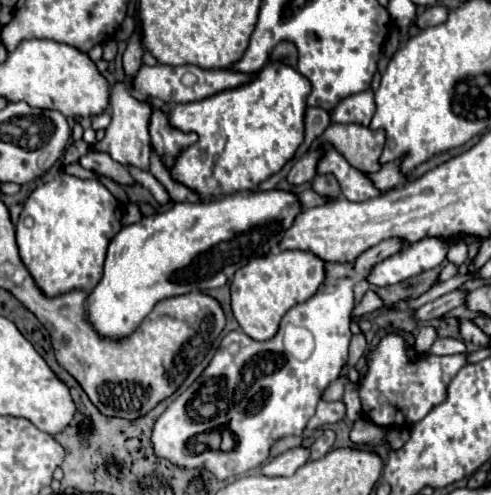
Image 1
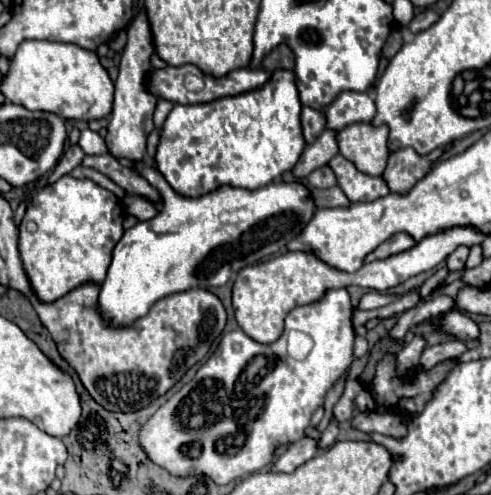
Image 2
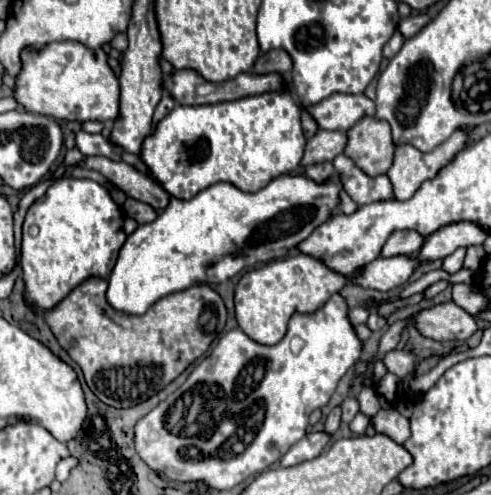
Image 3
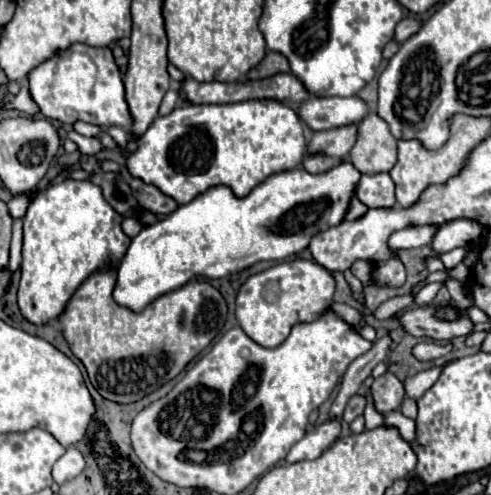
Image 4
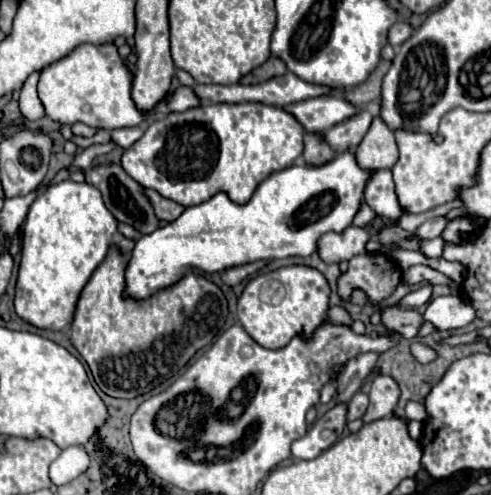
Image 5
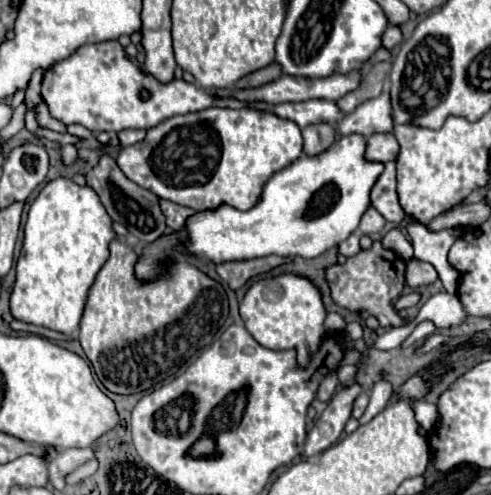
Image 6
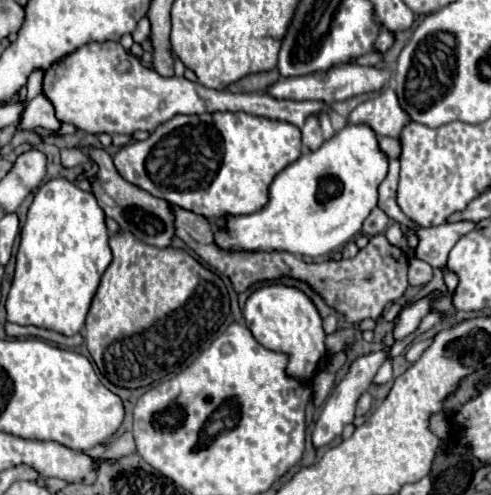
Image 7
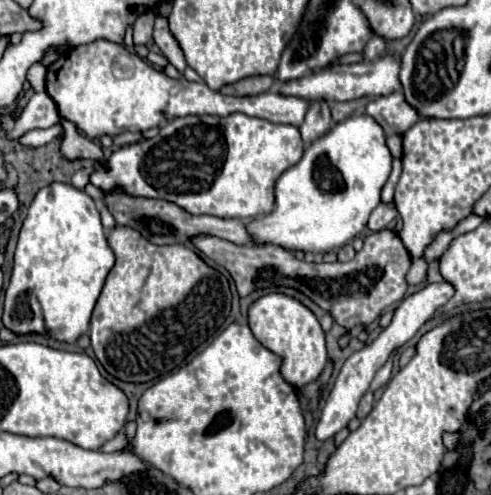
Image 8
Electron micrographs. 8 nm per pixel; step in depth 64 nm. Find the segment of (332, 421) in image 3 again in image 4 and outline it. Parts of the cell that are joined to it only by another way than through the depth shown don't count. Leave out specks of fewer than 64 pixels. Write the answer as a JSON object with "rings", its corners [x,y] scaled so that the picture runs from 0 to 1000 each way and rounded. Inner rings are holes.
{"rings":[[[782,679],[782,683],[766,687],[766,695],[762,695],[758,707],[749,707],[749,711],[737,715],[737,719],[729,719],[729,723],[705,743],[701,764],[697,764],[697,772],[692,772],[688,800],[684,800],[684,808],[676,812],[672,840],[680,840],[680,844],[692,844],[692,840],[697,840],[701,820],[709,816],[709,808],[729,792],[733,776],[754,760],[758,743],[762,743],[770,731],[786,727],[790,707],[794,707],[794,683]]]}

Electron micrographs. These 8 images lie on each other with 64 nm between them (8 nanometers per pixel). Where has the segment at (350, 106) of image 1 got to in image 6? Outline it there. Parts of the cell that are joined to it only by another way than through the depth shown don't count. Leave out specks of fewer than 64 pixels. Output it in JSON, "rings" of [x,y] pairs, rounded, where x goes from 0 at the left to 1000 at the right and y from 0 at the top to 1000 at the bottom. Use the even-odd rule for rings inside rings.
{"rings":[[[220,81],[204,89],[171,89],[163,93],[143,117],[110,129],[90,145],[86,158],[86,198],[102,218],[102,230],[138,251],[167,251],[183,267],[248,267],[261,259],[289,259],[305,263],[318,251],[383,226],[407,226],[432,214],[448,218],[517,218],[534,226],[554,226],[570,238],[603,246],[611,259],[644,246],[676,246],[697,238],[688,214],[672,202],[623,202],[623,206],[574,206],[574,210],[546,210],[546,206],[497,206],[481,198],[444,198],[440,190],[403,178],[399,170],[383,170],[371,158],[326,166],[310,149],[289,145],[244,93],[240,81]],[[289,186],[301,186],[293,198]]]}

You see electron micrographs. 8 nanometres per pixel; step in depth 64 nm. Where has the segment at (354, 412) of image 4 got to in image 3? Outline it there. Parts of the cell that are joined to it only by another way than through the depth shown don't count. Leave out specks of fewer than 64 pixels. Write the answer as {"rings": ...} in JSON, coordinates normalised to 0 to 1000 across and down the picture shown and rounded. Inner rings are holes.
{"rings":[[[709,800],[701,812],[697,812],[697,853],[717,853],[717,844],[733,832],[733,816],[725,804]]]}

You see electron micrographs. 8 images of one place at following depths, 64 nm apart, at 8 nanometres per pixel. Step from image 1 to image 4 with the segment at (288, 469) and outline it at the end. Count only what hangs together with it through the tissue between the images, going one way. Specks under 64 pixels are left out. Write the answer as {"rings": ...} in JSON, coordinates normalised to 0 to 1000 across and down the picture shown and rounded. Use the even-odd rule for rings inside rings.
{"rings":[[[668,844],[664,853],[640,861],[631,873],[623,873],[623,881],[615,889],[607,889],[587,921],[582,921],[582,933],[595,937],[595,933],[611,933],[611,929],[640,929],[648,925],[664,905],[672,905],[688,881],[692,881],[692,848],[688,844]]]}

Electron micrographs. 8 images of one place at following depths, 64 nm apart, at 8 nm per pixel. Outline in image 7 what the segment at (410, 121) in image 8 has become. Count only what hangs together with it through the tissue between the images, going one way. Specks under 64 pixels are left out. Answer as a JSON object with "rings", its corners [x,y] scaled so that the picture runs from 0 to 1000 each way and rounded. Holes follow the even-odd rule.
{"rings":[[[786,178],[766,198],[733,210],[709,234],[709,246],[713,251],[729,251],[729,246],[758,251],[770,275],[811,279],[815,263],[835,251],[835,234],[815,214],[802,178]]]}

